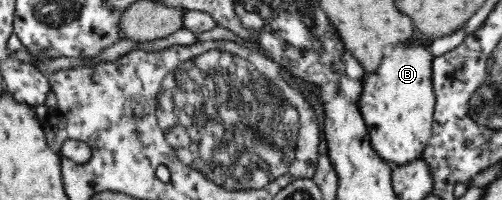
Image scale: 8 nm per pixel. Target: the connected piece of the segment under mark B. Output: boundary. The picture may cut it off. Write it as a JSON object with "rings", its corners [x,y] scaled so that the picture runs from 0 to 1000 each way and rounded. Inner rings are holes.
{"rings":[[[829,190],[813,220],[795,220],[779,260],[769,265],[747,360],[733,365],[723,415],[723,460],[715,480],[711,540],[725,590],[725,615],[735,655],[737,715],[743,750],[781,830],[815,820],[831,790],[841,790],[855,695],[861,675],[861,610],[865,595],[865,530],[869,485],[861,425],[861,300],[853,245],[853,210]]]}

